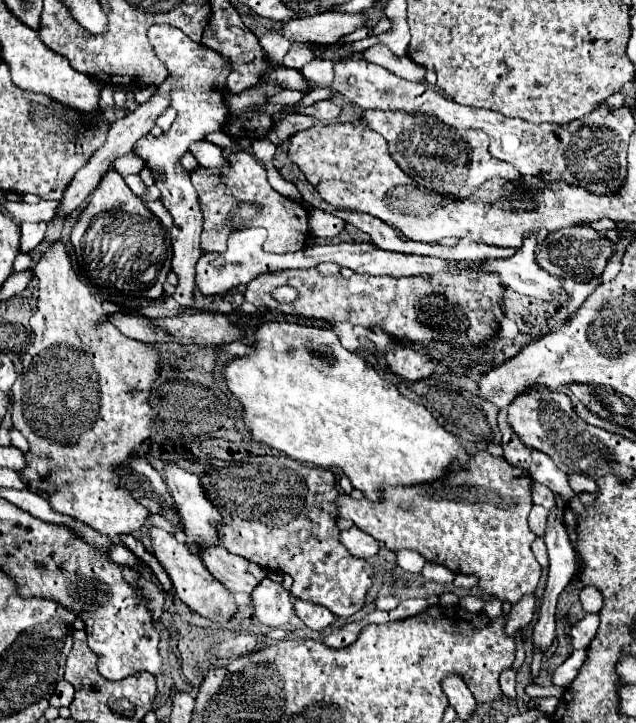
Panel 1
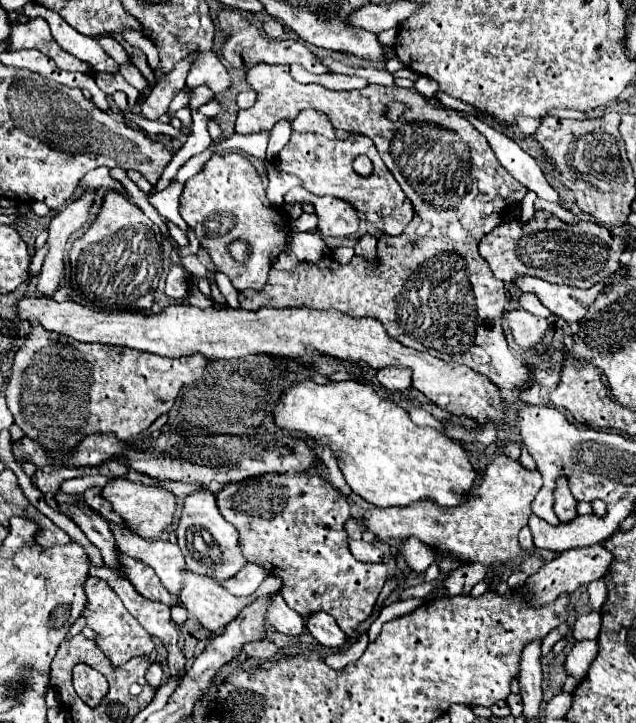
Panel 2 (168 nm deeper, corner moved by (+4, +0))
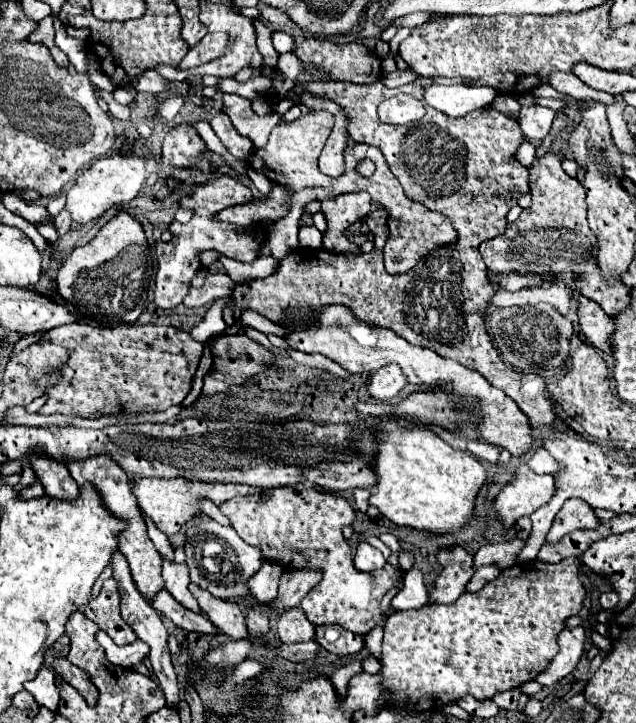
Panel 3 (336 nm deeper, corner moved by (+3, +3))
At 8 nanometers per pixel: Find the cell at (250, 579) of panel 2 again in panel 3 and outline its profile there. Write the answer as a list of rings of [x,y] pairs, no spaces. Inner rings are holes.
[[[264,563],[256,575],[248,581],[248,591],[260,603],[270,603],[276,599],[278,593],[278,579],[282,575],[282,567],[278,563]]]

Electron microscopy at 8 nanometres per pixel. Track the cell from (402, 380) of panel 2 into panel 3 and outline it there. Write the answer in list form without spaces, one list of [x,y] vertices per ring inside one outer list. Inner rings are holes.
[[[396,363],[392,365],[384,365],[382,369],[374,371],[372,381],[368,385],[368,391],[374,399],[380,401],[390,401],[392,397],[398,395],[398,391],[406,385],[404,373],[400,371],[400,367]]]

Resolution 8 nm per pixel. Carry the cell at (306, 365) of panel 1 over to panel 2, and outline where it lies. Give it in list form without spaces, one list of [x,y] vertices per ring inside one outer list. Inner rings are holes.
[[[301,382],[287,388],[287,396],[281,396],[279,404],[273,408],[273,420],[277,426],[297,430],[307,434],[307,438],[319,446],[331,448],[339,458],[339,468],[355,494],[377,508],[389,506],[409,506],[417,500],[431,500],[443,508],[455,508],[461,498],[473,486],[475,472],[469,464],[463,448],[451,438],[439,434],[433,428],[415,426],[409,414],[389,400],[381,400],[371,386],[359,382]]]

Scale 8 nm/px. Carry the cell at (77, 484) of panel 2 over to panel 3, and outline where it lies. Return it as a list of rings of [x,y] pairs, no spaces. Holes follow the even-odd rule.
[[[209,499],[200,500],[199,505],[201,510],[205,513],[206,516],[214,519],[218,523],[224,526],[231,526],[228,518],[222,515],[219,508]]]

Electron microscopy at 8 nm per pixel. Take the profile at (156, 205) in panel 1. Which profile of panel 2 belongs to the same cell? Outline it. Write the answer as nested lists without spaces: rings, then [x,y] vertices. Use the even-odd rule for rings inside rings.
[[[167,222],[167,228],[169,228],[169,234],[171,234],[171,238],[181,246],[181,248],[187,248],[189,246],[189,238],[187,238],[187,234],[183,232],[183,230],[179,230],[175,224],[171,224],[171,222]]]

